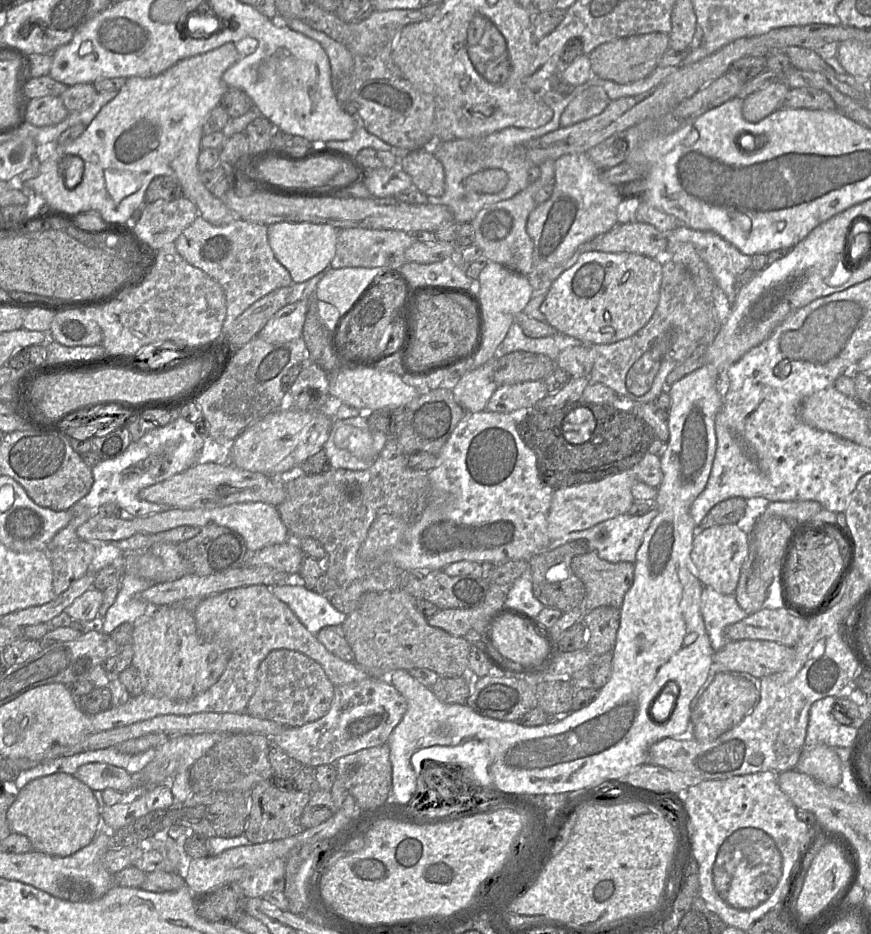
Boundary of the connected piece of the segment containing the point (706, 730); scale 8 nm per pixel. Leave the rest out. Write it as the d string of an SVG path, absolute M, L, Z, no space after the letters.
M719 672L698 699L691 716L689 736L700 742L712 742L738 725L756 707L760 699L757 687L740 673Z

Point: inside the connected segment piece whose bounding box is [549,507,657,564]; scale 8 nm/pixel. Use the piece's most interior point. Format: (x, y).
(618, 539)

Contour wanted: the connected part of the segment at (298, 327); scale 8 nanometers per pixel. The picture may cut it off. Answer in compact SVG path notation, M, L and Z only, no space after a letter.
M308 298L290 303L281 308L259 332L258 337L268 343L285 343L301 337L308 311Z

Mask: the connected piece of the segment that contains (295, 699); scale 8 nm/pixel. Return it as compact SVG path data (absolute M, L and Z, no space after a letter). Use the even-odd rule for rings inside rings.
M287 649L270 652L257 671L257 689L247 712L255 717L298 727L322 718L330 709L335 686L322 667L303 653Z

